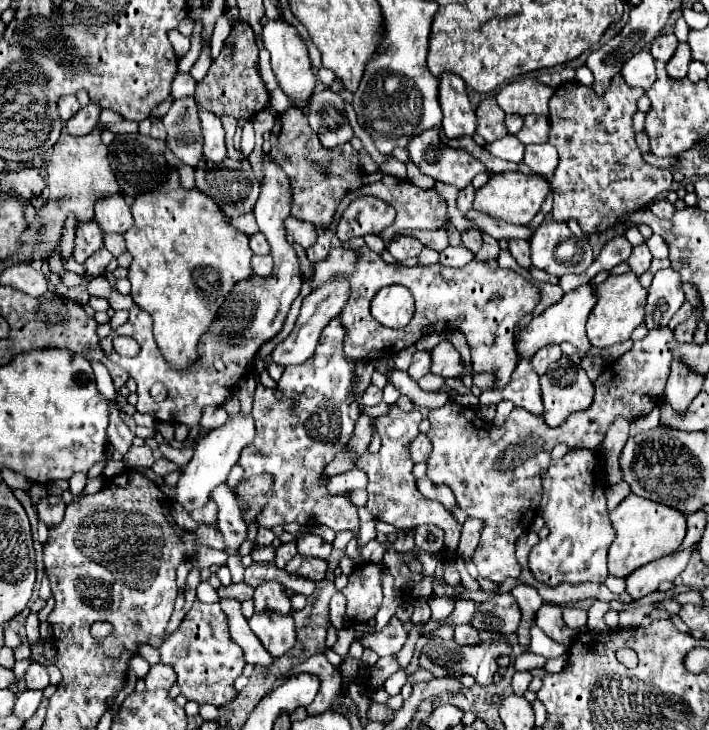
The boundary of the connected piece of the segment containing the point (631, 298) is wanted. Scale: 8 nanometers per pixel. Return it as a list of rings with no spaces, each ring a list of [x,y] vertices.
[[[630,271],[624,275],[608,275],[604,283],[596,287],[596,305],[590,311],[586,333],[594,347],[610,347],[616,343],[624,343],[630,339],[632,331],[644,323],[644,303],[646,303],[646,289],[638,283],[638,277]]]

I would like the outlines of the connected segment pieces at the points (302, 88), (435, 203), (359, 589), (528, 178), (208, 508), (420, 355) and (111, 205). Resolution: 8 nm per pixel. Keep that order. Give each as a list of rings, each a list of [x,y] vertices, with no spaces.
[[[284,19],[268,21],[268,23],[264,25],[264,31],[262,31],[262,41],[264,41],[264,47],[270,51],[272,69],[274,69],[274,75],[276,75],[282,91],[292,97],[294,107],[306,109],[308,99],[310,99],[312,93],[314,93],[316,77],[314,77],[314,73],[312,73],[312,65],[310,65],[310,57],[308,57],[308,47],[306,47],[304,39],[300,37],[298,29],[296,29],[292,23],[284,21]]]
[[[384,175],[380,179],[380,185],[384,189],[384,191],[380,189],[380,197],[386,203],[394,205],[394,209],[396,209],[396,221],[394,221],[394,225],[390,225],[386,229],[385,237],[382,237],[381,233],[381,238],[385,243],[390,243],[402,236],[404,229],[442,229],[448,223],[450,217],[448,217],[446,201],[434,189],[426,189],[424,191],[424,189],[420,189],[420,187],[408,183],[408,181],[402,181],[402,179],[390,177],[390,175]]]
[[[362,563],[358,565],[356,573],[348,577],[348,585],[342,589],[348,605],[346,605],[346,615],[350,621],[370,621],[374,619],[376,611],[382,605],[382,563]]]
[[[506,171],[506,173],[496,173],[490,177],[490,181],[476,191],[474,199],[474,209],[488,213],[490,217],[504,219],[514,225],[526,225],[534,219],[534,215],[540,211],[540,205],[550,193],[550,183],[542,175],[524,175],[520,171]]]
[[[208,501],[202,509],[196,509],[190,515],[200,525],[214,525],[214,527],[218,527],[218,509],[216,509],[214,501]]]
[[[416,351],[408,369],[408,375],[418,381],[420,377],[424,377],[430,371],[430,353],[428,351]]]
[[[122,193],[96,201],[94,219],[102,227],[104,233],[126,233],[132,227],[132,213],[128,203],[124,201]]]

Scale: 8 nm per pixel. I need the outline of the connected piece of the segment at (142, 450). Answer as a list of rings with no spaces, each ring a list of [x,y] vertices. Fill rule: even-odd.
[[[132,445],[130,453],[128,453],[122,461],[126,461],[126,463],[128,463],[128,465],[132,465],[132,467],[150,469],[150,465],[154,463],[154,457],[152,457],[152,451],[150,451],[150,447],[148,447],[148,445],[142,445],[142,447]]]

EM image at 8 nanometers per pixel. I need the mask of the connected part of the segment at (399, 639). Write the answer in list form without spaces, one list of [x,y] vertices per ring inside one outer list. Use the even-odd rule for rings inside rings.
[[[392,617],[384,631],[368,633],[366,637],[360,639],[360,643],[362,643],[362,647],[372,649],[380,657],[384,657],[384,655],[392,655],[392,653],[400,651],[404,647],[404,643],[406,643],[406,637],[408,637],[408,633],[404,631],[398,617]]]

